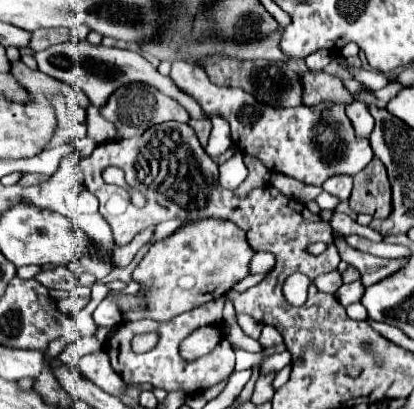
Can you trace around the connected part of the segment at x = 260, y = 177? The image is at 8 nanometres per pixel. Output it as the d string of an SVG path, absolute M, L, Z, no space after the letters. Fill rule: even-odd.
M245 155L243 157L243 161L245 161L245 165L247 165L247 169L249 169L249 175L247 175L247 179L235 189L235 193L237 193L237 197L247 197L249 195L249 191L253 191L253 189L257 189L257 187L263 187L263 185L267 185L269 183L269 177L271 177L271 171L261 163L261 161L257 161L255 157L251 157L251 155Z

